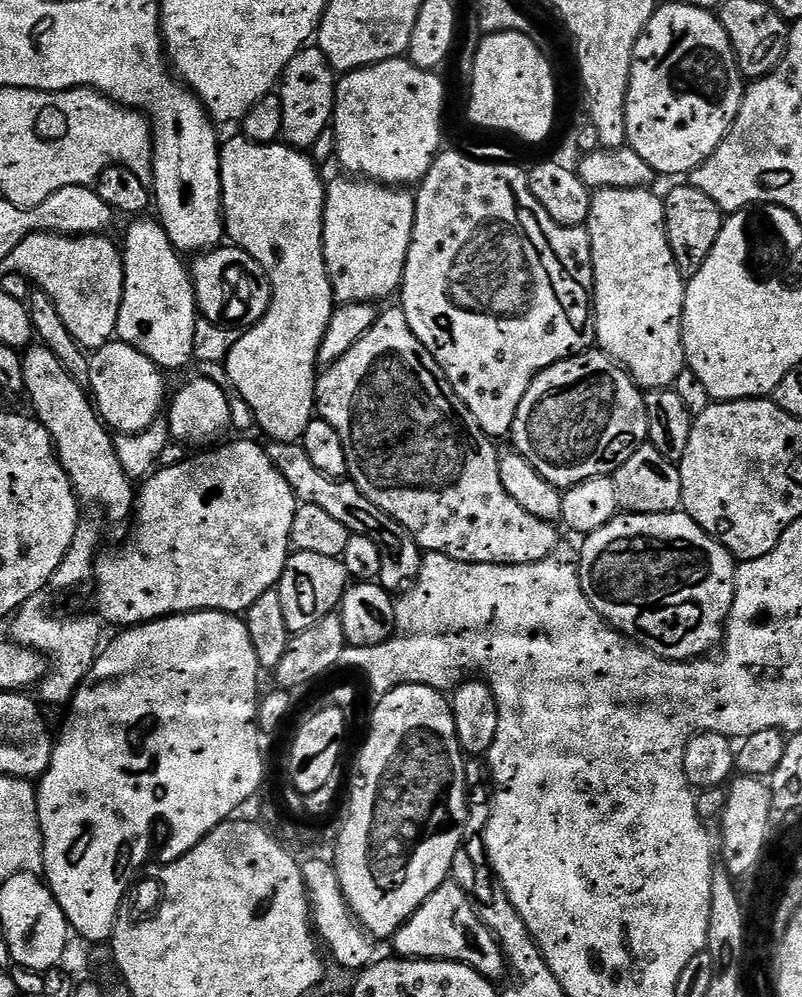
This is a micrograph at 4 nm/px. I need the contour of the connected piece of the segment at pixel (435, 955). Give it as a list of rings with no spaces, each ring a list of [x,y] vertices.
[[[446,882],[391,937],[390,944],[397,957],[413,960],[456,960],[469,964],[481,976],[493,978],[506,968],[499,945],[487,928],[478,926],[478,912],[467,892],[459,883]]]

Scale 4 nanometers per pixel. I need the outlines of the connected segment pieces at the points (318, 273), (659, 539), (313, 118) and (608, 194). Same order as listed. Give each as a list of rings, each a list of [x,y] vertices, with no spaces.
[[[243,138],[225,143],[220,149],[223,231],[227,239],[229,236],[261,268],[259,271],[270,289],[268,309],[263,310],[259,322],[251,325],[230,350],[226,361],[228,380],[256,415],[261,430],[280,446],[303,441],[306,426],[314,419],[320,344],[334,311],[332,286],[324,271],[322,243],[326,184],[316,177],[311,162],[304,156],[307,155],[280,142],[250,146]]]
[[[683,510],[675,512],[663,512],[662,514],[638,514],[629,512],[618,514],[606,526],[598,530],[587,533],[583,537],[584,545],[580,548],[578,555],[578,567],[580,570],[580,585],[590,602],[590,606],[600,615],[608,625],[615,628],[617,632],[628,637],[629,640],[640,645],[641,648],[648,649],[655,656],[660,656],[664,660],[694,660],[704,658],[709,655],[712,647],[719,645],[726,635],[726,625],[728,622],[728,611],[732,605],[732,595],[736,585],[737,561],[731,552],[724,548],[711,536],[707,536],[696,523],[688,517],[688,513]]]
[[[305,47],[286,66],[278,84],[280,92],[280,131],[283,139],[293,149],[308,150],[320,140],[320,135],[329,131],[332,122],[332,107],[336,102],[337,77],[328,59],[320,53],[319,47]]]
[[[625,186],[622,188],[602,188],[593,195],[592,208],[588,211],[588,237],[592,251],[592,286],[591,293],[594,297],[594,340],[599,351],[606,356],[611,356],[637,385],[644,390],[668,390],[686,368],[684,358],[684,290],[686,277],[674,262],[674,256],[668,245],[668,235],[664,229],[664,201],[658,195],[647,192],[644,186]]]

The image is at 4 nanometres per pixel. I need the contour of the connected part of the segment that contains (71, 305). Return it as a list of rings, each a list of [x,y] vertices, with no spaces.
[[[96,234],[81,238],[30,235],[21,241],[3,264],[5,269],[21,272],[44,287],[43,295],[52,301],[66,330],[85,350],[106,346],[115,337],[120,299],[124,293],[121,249],[117,245],[115,248],[108,240],[100,239],[104,238]]]

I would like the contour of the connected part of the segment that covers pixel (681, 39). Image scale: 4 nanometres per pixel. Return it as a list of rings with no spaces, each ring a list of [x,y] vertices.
[[[687,2],[661,3],[638,38],[630,66],[630,82],[626,94],[626,141],[648,164],[653,173],[680,176],[692,171],[714,154],[736,121],[746,84],[736,67],[736,55],[719,19],[707,8],[695,8]]]

